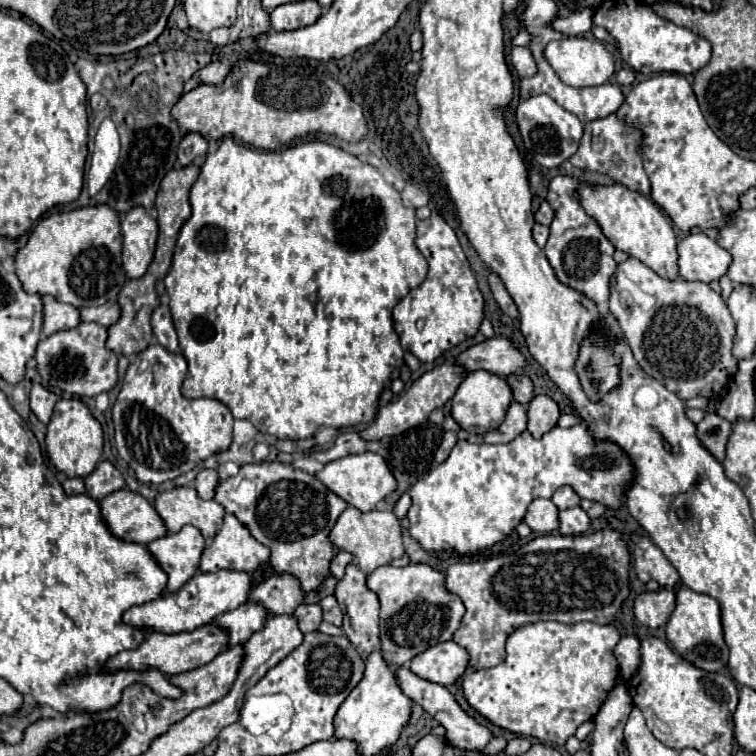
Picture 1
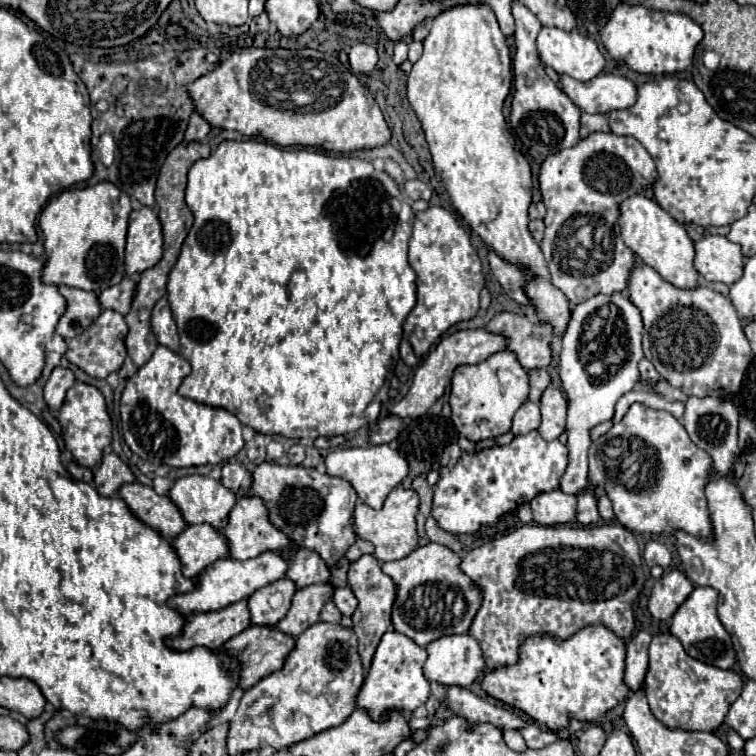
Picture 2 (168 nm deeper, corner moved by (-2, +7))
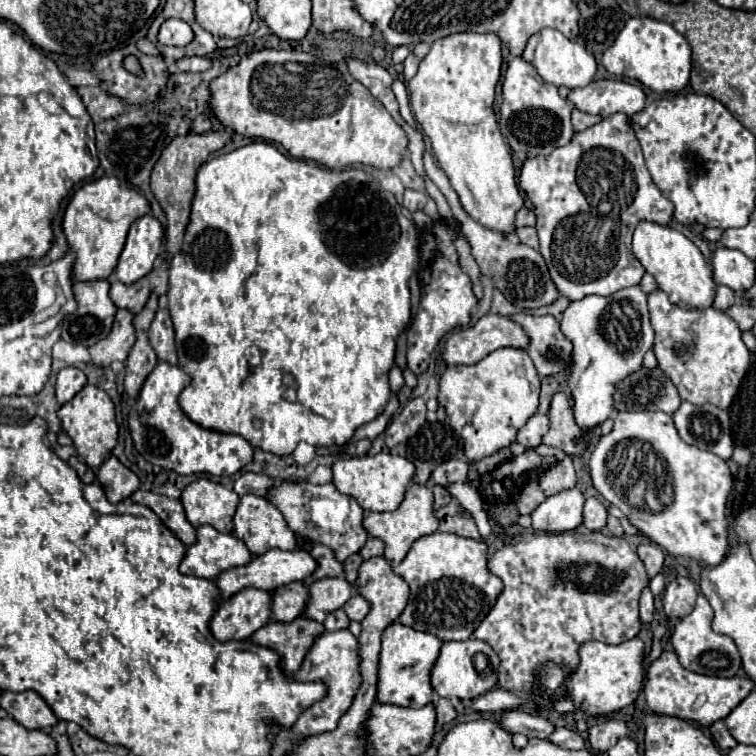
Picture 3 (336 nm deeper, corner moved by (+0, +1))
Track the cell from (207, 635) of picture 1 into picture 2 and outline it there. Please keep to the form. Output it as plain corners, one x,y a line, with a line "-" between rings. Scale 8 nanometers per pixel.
247,600
229,604
217,612
193,614
183,624
183,634
165,638
165,644
173,650
191,650
195,646
205,646
209,650
221,648
229,638
237,636
245,628
249,628
249,610

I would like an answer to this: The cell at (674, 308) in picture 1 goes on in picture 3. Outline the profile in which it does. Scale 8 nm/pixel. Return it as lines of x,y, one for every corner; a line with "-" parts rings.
661,290
649,294
649,314
655,330
653,350
657,354
659,368
673,380
681,400
697,406
709,402
717,408
729,408
751,364
751,352
747,352
747,346
741,340
737,322
715,308
679,308
671,304
667,294

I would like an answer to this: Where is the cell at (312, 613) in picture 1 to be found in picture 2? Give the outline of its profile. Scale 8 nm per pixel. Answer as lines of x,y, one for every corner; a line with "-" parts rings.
325,602
325,608
321,610
321,620
323,622
339,622
341,620
341,612
337,610
337,606
333,602

